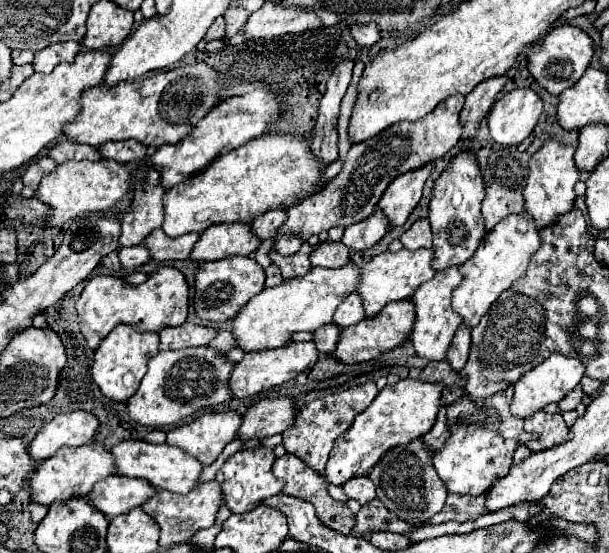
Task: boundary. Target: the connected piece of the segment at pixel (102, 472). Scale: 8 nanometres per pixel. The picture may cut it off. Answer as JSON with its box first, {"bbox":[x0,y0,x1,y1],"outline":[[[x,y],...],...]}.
{"bbox":[29,442,113,506],"outline":[[[89,442],[79,448],[59,450],[55,456],[41,462],[29,478],[29,500],[41,506],[51,506],[55,500],[65,502],[77,496],[87,496],[95,482],[113,474],[113,456],[103,444]]]}

